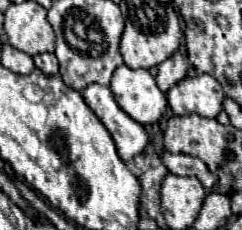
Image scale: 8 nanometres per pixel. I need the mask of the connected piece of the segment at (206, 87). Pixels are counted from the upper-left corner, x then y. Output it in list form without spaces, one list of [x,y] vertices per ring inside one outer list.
[[[212,75],[186,77],[166,93],[174,115],[198,113],[202,117],[216,117],[222,111],[224,91]]]

